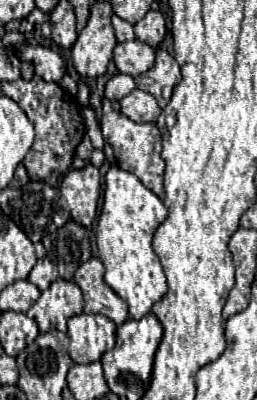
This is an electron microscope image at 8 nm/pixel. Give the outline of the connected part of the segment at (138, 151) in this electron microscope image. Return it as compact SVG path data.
M104 100L102 106L104 106L104 114L102 114L102 122L100 122L102 136L112 146L118 166L122 170L134 172L146 188L150 188L156 196L162 198L164 196L164 188L162 188L164 160L160 156L160 150L162 150L162 146L160 146L160 130L156 128L156 124L138 124L138 122L132 122L128 116L120 114L120 112L114 112L110 108L108 100Z

